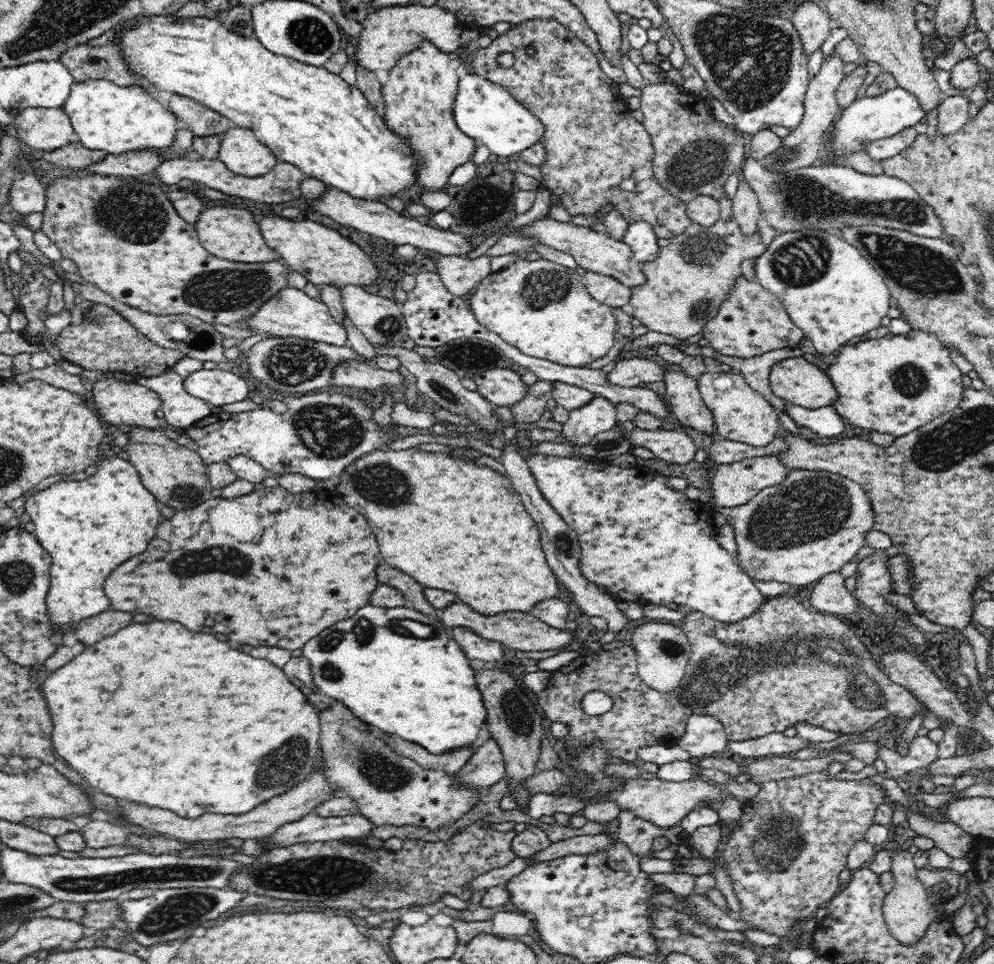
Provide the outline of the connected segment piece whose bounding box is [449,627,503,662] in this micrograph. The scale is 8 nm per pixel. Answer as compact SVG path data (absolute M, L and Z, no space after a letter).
M454 627L449 631L463 648L469 661L478 659L484 662L495 662L503 658L503 645L499 642L486 640L468 627Z

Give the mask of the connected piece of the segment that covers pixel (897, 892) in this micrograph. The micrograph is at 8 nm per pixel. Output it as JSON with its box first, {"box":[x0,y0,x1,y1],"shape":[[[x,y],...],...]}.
{"box":[883,849,969,946],"shape":[[[905,849],[891,854],[892,879],[883,900],[883,917],[892,936],[904,946],[916,946],[928,932],[928,928],[944,914],[952,914],[969,898],[966,894],[954,896],[946,902],[934,903],[926,891],[926,886],[918,877],[912,855]]]}

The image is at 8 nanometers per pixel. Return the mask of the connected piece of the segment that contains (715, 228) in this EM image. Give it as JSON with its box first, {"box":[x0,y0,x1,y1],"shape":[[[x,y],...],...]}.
{"box":[628,214,767,340],"shape":[[[732,214],[729,219],[718,219],[712,226],[692,223],[680,236],[670,239],[667,246],[659,248],[659,254],[650,262],[642,263],[646,275],[646,284],[632,288],[632,298],[628,310],[631,316],[638,318],[648,331],[676,336],[680,340],[702,333],[708,320],[716,316],[720,303],[727,297],[732,283],[742,276],[744,260],[759,257],[767,249],[760,237],[759,222],[753,233],[744,233]]]}

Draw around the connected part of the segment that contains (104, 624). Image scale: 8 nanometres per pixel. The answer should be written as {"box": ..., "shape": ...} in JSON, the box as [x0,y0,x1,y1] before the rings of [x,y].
{"box":[74,611,134,646],"shape":[[[124,611],[102,612],[96,616],[82,620],[74,630],[78,640],[92,646],[102,636],[112,636],[118,630],[134,624],[134,614]]]}

